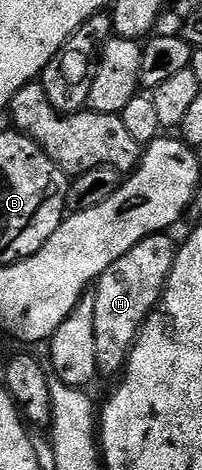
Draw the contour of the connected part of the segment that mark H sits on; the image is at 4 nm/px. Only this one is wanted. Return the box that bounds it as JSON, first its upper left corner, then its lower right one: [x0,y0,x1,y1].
[94,234,178,377]

